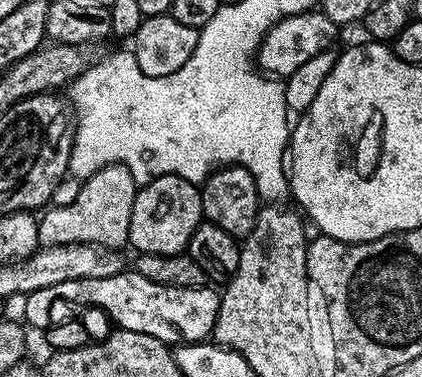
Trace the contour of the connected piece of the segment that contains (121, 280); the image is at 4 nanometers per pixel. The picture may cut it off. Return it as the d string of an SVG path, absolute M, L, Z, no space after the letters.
M135 269L119 271L114 277L90 277L78 281L62 281L62 285L50 285L50 289L38 289L23 296L24 319L29 328L47 328L53 322L52 306L59 299L77 303L80 307L97 307L116 322L121 331L146 333L169 345L202 343L211 336L218 321L221 292L215 286L182 289L174 285L157 285L142 277Z

